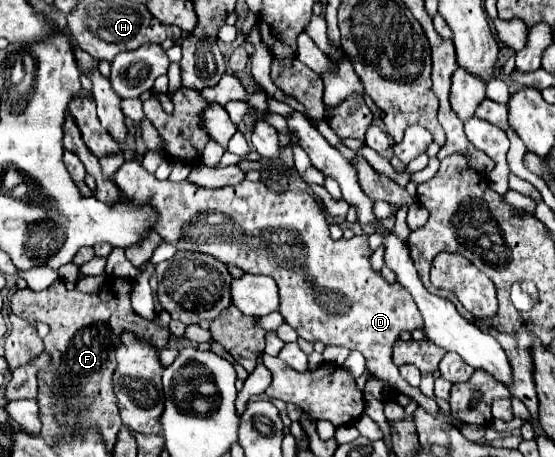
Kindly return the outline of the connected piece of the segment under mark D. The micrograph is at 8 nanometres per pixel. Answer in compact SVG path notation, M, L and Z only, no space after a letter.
M125 162L113 174L113 180L129 200L143 206L147 204L153 210L157 210L157 222L153 228L165 242L173 244L177 250L211 254L213 258L225 264L233 264L243 272L271 276L279 288L279 302L281 302L279 312L285 318L285 322L297 330L301 338L305 338L307 342L321 340L327 346L333 344L333 346L359 350L367 360L367 370L373 376L387 380L397 392L417 400L417 404L425 408L431 416L437 416L439 420L451 424L451 418L441 414L433 398L421 394L419 388L411 388L399 376L397 366L393 366L391 360L391 346L399 338L399 334L405 330L411 332L415 328L421 328L421 314L417 312L417 306L397 282L387 284L381 274L375 274L371 270L369 256L373 252L367 244L367 234L353 236L351 240L333 240L329 236L329 224L325 212L315 196L301 190L285 190L283 194L275 194L267 190L263 182L251 182L251 180L243 180L235 186L223 186L223 188L203 188L187 180L179 184L169 180L159 182L153 174L145 172L139 162Z

